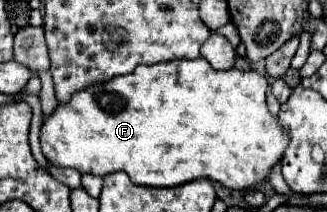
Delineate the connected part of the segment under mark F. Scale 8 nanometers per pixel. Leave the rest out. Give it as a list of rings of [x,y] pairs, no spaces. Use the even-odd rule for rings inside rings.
[[[178,58],[178,60],[170,60],[170,62],[160,62],[154,66],[138,66],[134,72],[130,72],[126,76],[116,76],[112,80],[92,84],[84,90],[78,90],[78,94],[72,94],[72,98],[66,104],[58,102],[52,116],[44,118],[44,124],[40,130],[40,146],[52,166],[74,168],[82,174],[88,172],[88,174],[96,174],[96,176],[106,176],[106,174],[122,170],[130,176],[130,180],[134,184],[154,186],[154,188],[172,188],[172,186],[196,180],[196,178],[208,178],[208,180],[216,180],[232,190],[248,190],[248,188],[252,188],[252,184],[260,184],[264,178],[268,178],[270,168],[276,162],[280,162],[282,152],[286,150],[286,134],[284,134],[282,126],[278,124],[278,120],[266,108],[266,90],[268,90],[268,82],[266,82],[264,74],[260,74],[256,70],[252,70],[252,72],[242,72],[242,70],[220,72],[220,70],[214,70],[206,62],[206,58],[196,58],[196,60]]]

